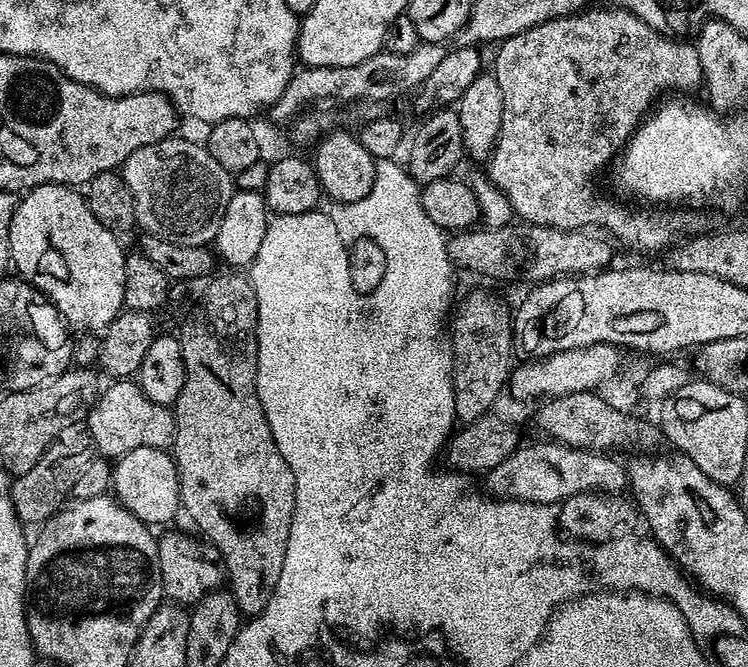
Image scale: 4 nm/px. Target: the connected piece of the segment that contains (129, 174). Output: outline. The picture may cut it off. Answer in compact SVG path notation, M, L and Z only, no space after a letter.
M171 136L157 144L140 147L121 165L120 173L134 195L137 225L149 235L178 245L205 247L213 243L225 217L232 193L235 191L233 175L212 156L205 145Z

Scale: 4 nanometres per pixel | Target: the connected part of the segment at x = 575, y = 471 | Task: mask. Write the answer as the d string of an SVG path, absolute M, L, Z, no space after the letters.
M544 442L548 444L532 444L529 448L517 447L516 451L510 453L498 466L494 466L486 473L488 480L487 495L501 500L525 500L531 504L546 504L556 506L561 501L572 495L583 492L595 492L603 494L620 494L628 488L628 473L623 463L619 464L608 454L593 452L587 448L568 448L564 444L555 442Z

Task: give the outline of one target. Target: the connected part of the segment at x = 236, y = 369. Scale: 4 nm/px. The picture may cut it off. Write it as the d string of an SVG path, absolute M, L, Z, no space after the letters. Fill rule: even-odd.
M232 274L236 276L213 275L207 281L204 293L200 301L192 308L192 313L184 320L184 325L178 331L178 339L182 346L182 358L186 366L186 382L182 386L182 394L178 394L174 411L176 414L176 433L170 449L172 459L176 461L178 478L180 479L180 506L183 515L188 515L202 531L205 532L207 543L212 544L220 552L224 559L226 580L230 585L230 591L238 610L248 618L254 617L266 608L266 602L270 602L270 594L274 594L274 586L278 586L278 577L282 575L282 562L286 562L286 542L290 538L290 522L292 511L296 505L296 479L286 466L286 458L276 448L274 434L266 422L266 414L262 410L262 402L258 402L258 390L256 389L256 327L258 326L258 302L254 294L254 286L251 279L244 274Z

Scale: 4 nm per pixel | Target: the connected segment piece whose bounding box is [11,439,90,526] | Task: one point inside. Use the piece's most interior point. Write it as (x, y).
(39, 495)

